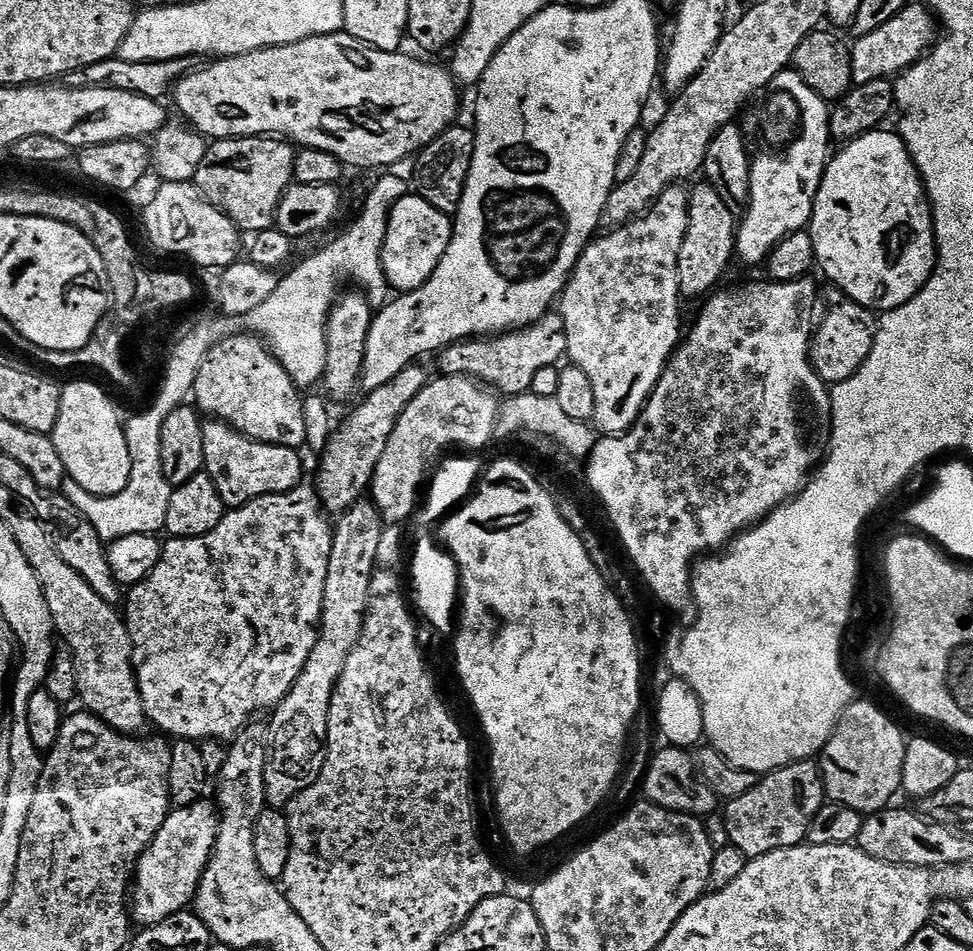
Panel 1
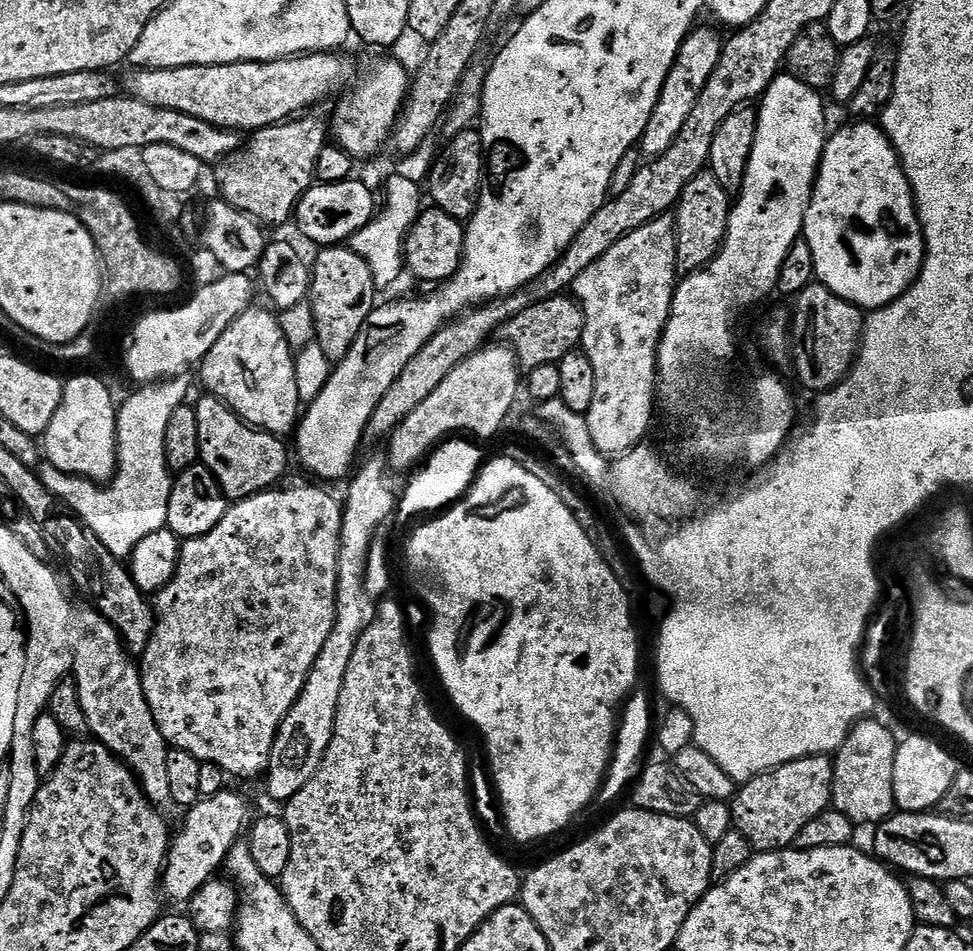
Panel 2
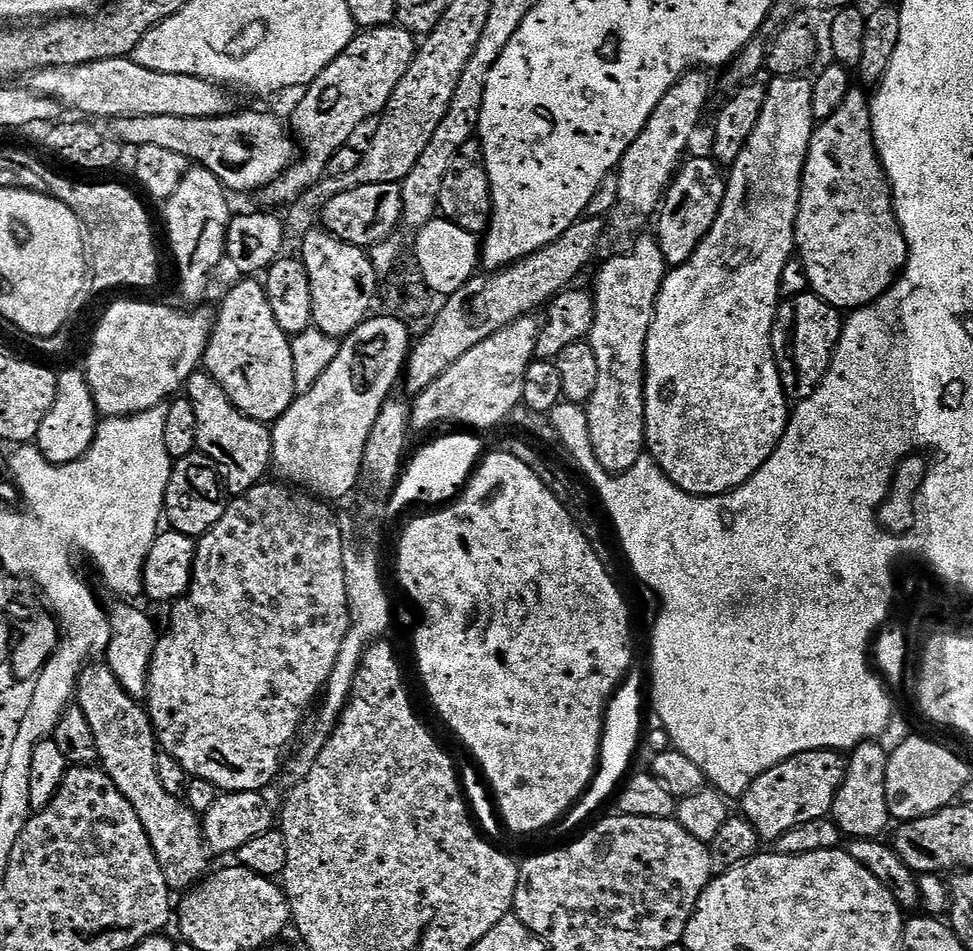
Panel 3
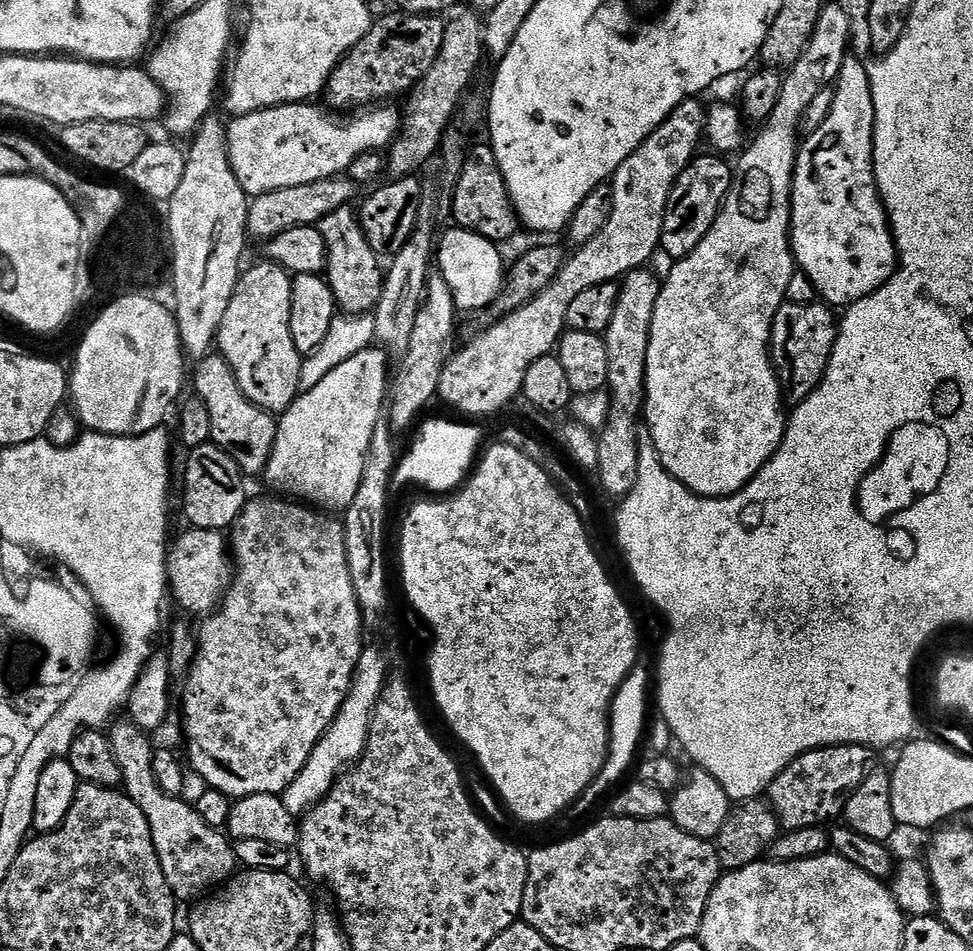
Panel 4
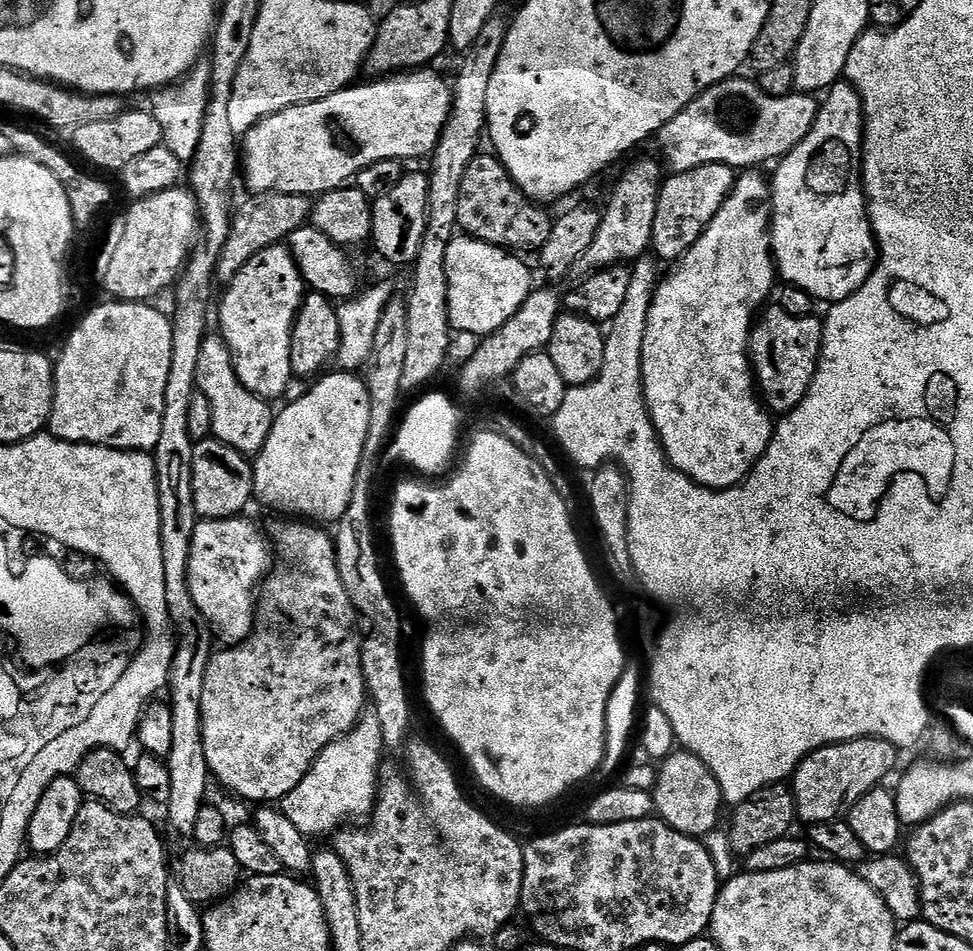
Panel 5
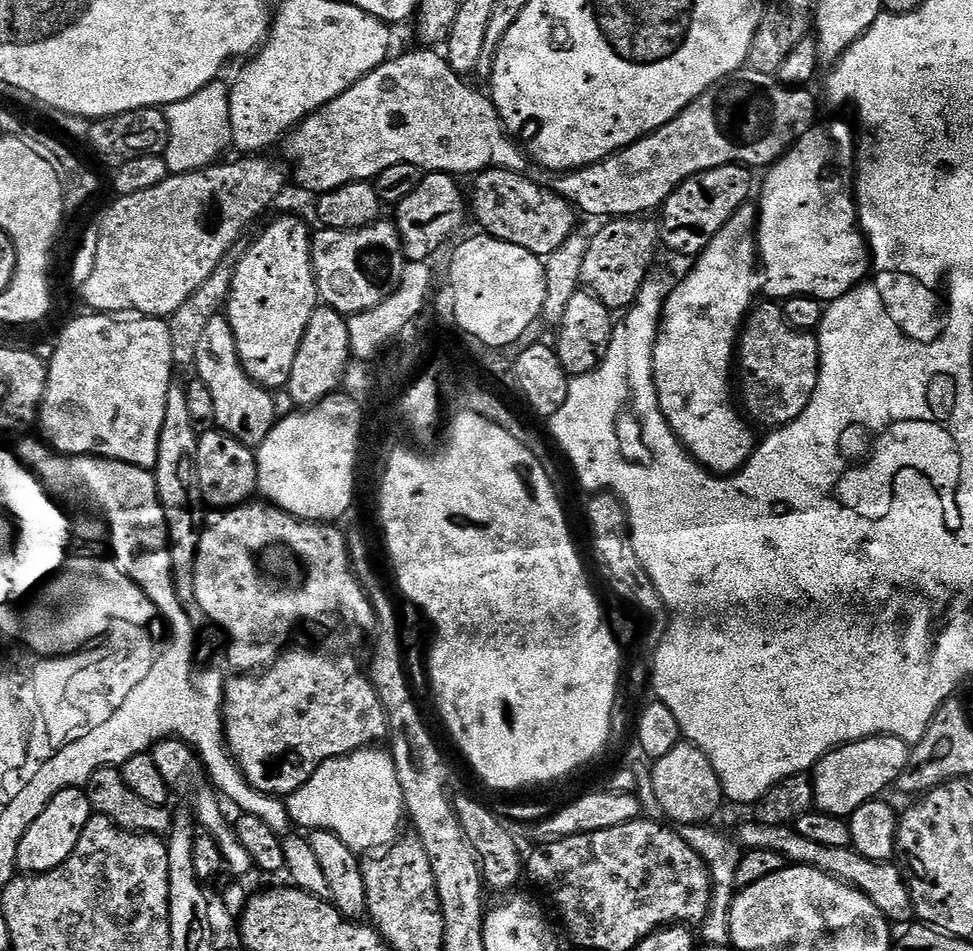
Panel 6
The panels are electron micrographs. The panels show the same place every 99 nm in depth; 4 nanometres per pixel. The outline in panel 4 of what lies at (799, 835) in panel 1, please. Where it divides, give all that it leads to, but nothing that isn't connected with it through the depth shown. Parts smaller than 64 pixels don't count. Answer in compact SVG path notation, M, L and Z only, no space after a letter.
M835 744L832 748L816 748L798 757L774 782L766 793L772 809L784 830L806 826L824 826L843 813L848 799L860 788L869 775L868 763L873 753L862 744Z

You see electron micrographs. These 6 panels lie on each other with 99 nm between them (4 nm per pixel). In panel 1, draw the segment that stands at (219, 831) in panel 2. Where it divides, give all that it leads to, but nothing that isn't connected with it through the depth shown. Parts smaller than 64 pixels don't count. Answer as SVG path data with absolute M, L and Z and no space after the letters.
M201 798L190 806L173 807L166 822L154 834L154 842L134 864L134 883L130 888L130 916L137 927L148 927L185 911L195 901L202 874L212 857L220 829L215 803Z

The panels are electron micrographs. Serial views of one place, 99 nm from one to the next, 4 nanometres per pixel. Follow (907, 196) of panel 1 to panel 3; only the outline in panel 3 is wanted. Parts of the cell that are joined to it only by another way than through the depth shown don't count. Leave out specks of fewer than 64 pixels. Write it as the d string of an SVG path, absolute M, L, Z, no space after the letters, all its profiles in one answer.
M856 90L849 91L848 97L842 102L842 106L838 106L838 110L834 110L831 116L827 117L812 133L812 144L808 147L808 160L804 163L804 191L800 193L800 213L796 219L796 242L799 259L804 261L804 268L808 271L811 291L815 292L817 296L824 297L834 307L841 310L864 308L867 304L875 302L879 296L883 296L896 283L907 265L908 242L896 217L892 188L888 185L888 178L880 164L880 153L876 151L876 139L872 133L872 106L869 97L867 95L864 97L862 93L856 92Z

